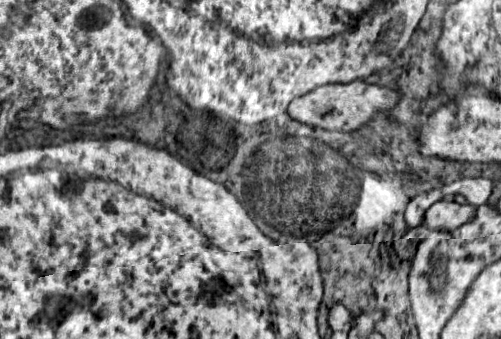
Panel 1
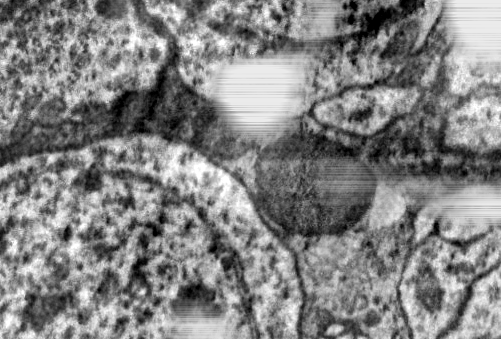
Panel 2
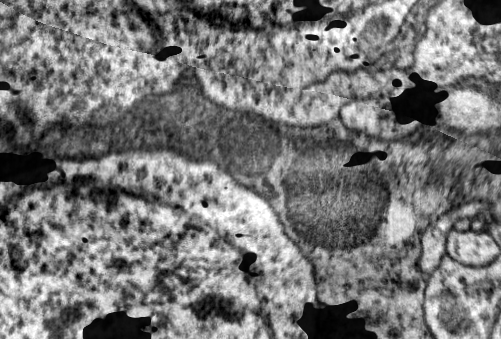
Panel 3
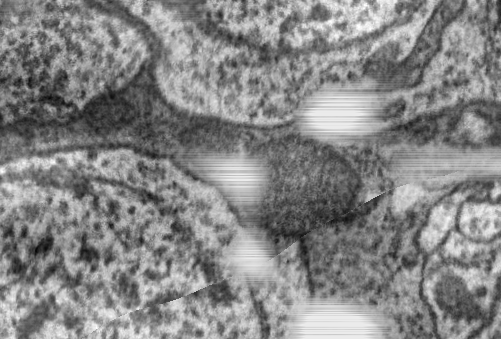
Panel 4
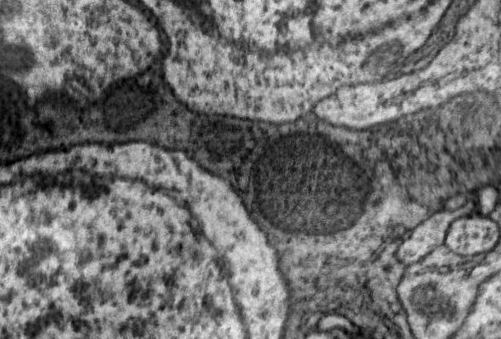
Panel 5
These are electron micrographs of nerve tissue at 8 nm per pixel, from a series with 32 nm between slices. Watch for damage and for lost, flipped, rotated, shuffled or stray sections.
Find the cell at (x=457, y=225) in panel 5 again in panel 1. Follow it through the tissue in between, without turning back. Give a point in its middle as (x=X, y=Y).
(x=444, y=216)

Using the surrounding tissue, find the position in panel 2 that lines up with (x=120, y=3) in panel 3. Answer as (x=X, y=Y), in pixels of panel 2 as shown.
(x=134, y=15)

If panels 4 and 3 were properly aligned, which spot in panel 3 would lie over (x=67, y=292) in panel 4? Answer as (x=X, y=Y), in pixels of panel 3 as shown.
(x=100, y=292)

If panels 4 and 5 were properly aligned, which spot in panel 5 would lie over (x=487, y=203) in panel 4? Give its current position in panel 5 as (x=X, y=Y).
(x=477, y=220)

